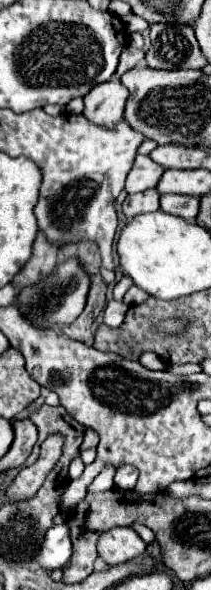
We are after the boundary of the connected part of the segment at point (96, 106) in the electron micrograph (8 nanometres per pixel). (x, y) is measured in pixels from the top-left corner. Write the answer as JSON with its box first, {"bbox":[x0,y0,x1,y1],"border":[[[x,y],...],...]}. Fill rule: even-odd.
{"bbox":[84,77,128,125],"border":[[[114,77],[84,97],[84,117],[96,125],[114,125],[114,121],[120,121],[124,115],[126,99],[128,91],[120,79]]]}

